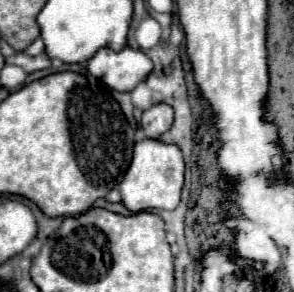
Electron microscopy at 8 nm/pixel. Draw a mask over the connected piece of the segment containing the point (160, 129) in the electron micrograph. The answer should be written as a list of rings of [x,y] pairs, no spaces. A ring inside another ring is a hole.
[[[165,103],[143,111],[141,127],[149,139],[159,139],[165,131],[169,131],[171,123],[173,123],[173,109]]]

